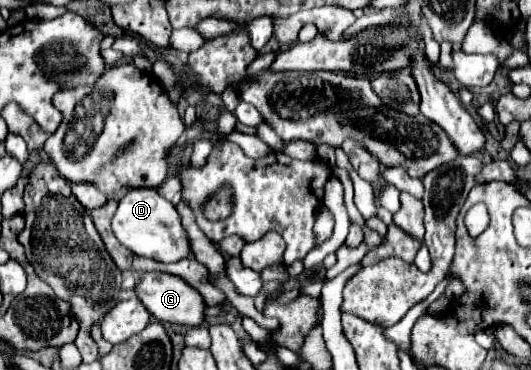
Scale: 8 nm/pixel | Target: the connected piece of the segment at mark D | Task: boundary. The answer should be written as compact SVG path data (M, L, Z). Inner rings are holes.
M128 189L128 193L118 203L112 231L116 239L138 257L156 259L162 263L178 263L192 255L188 235L176 207L162 199L156 189Z

